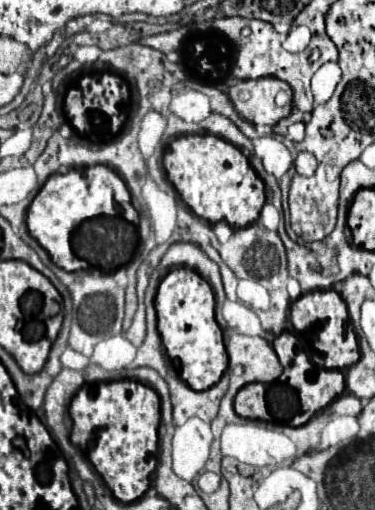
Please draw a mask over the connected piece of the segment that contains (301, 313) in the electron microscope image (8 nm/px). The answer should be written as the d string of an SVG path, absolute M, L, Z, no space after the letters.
M315 290L303 294L299 300L291 304L291 322L299 334L311 336L311 360L321 368L345 370L359 360L359 342L349 320L347 304L335 290Z

